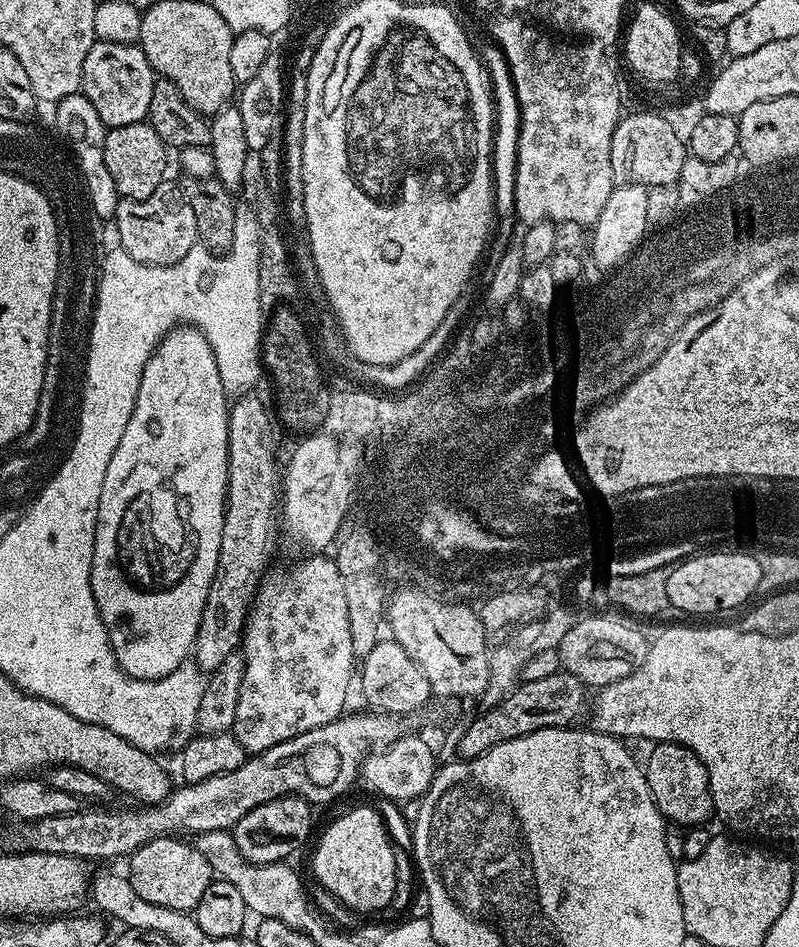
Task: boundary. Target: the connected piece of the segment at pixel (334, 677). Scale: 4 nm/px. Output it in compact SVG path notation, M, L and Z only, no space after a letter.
M312 554L281 584L261 587L247 613L243 627L242 655L244 673L238 694L237 716L231 733L245 753L255 754L278 746L298 734L326 726L345 715L348 687L354 684L354 665L358 658L350 642L350 614L346 610L346 593L335 559L324 554Z

